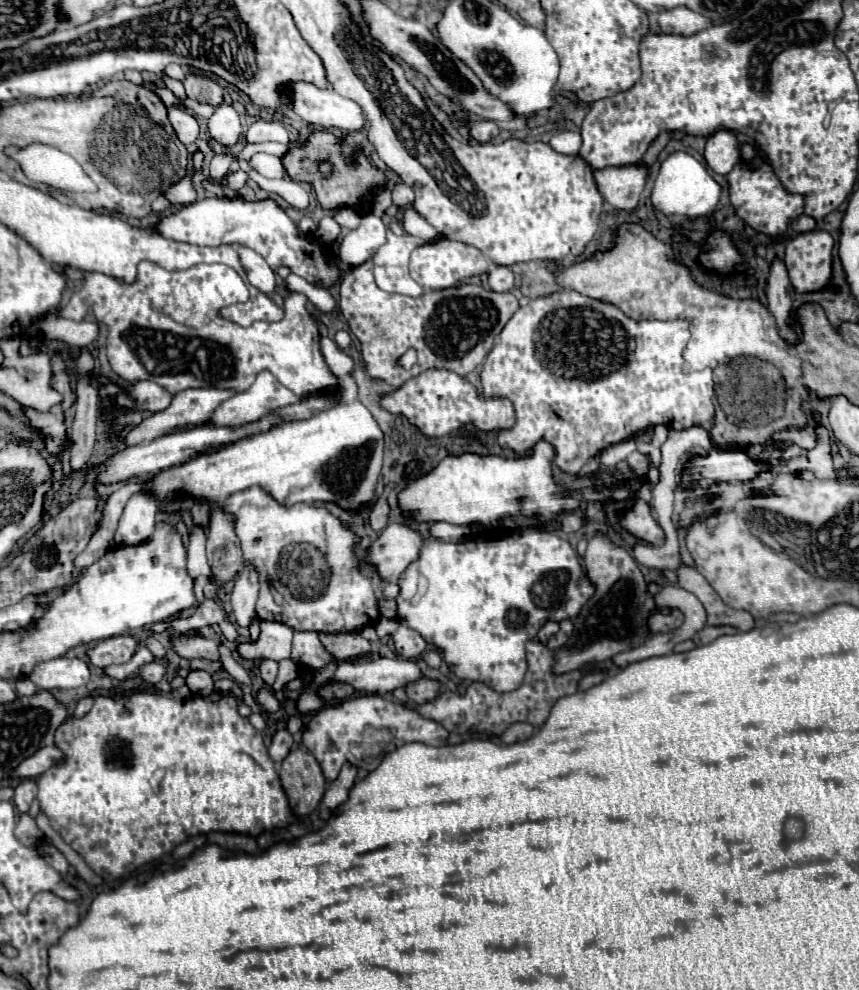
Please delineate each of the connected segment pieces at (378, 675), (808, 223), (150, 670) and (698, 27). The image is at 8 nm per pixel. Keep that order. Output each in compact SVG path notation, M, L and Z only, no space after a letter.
M372 659L372 661L340 661L334 673L336 683L348 683L364 695L384 695L404 687L422 673L414 661L408 659Z
M802 217L802 219L794 219L792 221L792 229L796 233L804 233L804 231L812 231L816 227L816 221L812 217Z
M152 661L152 663L148 663L148 665L144 665L144 667L140 669L140 677L142 677L146 683L150 683L150 685L160 683L164 675L166 675L166 665L162 665L162 663L158 663L158 661Z
M676 7L670 11L662 11L658 17L658 25L662 33L674 35L694 35L712 25L712 21L700 13L690 11L688 7Z

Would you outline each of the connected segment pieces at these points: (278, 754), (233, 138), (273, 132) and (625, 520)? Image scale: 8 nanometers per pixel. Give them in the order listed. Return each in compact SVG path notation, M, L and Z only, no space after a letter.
M278 731L278 733L272 737L272 745L270 745L270 749L268 749L272 761L276 761L276 763L284 761L286 755L290 753L290 749L292 749L292 743L294 743L294 739L292 739L292 735L290 735L288 731Z
M218 105L214 109L214 115L208 119L208 131L210 137L218 143L222 143L224 147L234 145L240 135L242 135L242 123L240 123L240 115L232 105Z
M258 119L246 131L248 143L262 143L262 141L278 141L286 143L286 127L280 121L264 121Z
M644 483L644 487L636 493L636 501L632 509L628 509L622 517L622 527L642 541L650 545L662 545L664 543L664 533L660 525L652 517L652 507L650 507L650 483Z

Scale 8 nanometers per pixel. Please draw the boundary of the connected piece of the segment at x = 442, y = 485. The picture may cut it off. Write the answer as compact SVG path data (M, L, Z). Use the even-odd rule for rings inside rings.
M540 441L530 457L504 459L480 457L464 453L462 457L446 457L434 471L422 479L408 481L398 495L404 515L414 515L416 521L448 521L452 525L488 525L504 515L540 515L550 519L560 511L574 511L580 501L560 495L558 485L552 481L552 445Z

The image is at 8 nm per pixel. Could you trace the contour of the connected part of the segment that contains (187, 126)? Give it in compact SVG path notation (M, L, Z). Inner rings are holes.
M170 107L168 109L168 117L170 117L170 123L172 123L178 139L184 145L190 145L190 143L194 143L198 139L200 125L198 125L196 117L190 111L180 109L180 107Z

